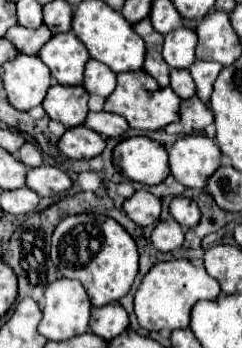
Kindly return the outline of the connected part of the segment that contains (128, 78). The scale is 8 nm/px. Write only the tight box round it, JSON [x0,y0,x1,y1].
[105,70,181,130]

